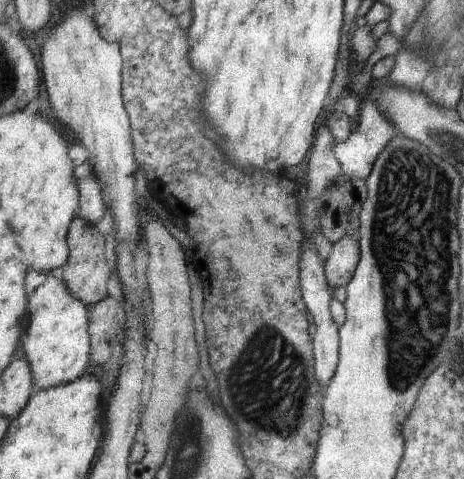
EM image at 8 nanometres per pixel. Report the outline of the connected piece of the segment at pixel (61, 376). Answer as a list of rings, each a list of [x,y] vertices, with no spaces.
[[[59,272],[45,274],[45,282],[28,298],[28,322],[22,334],[24,359],[31,370],[36,388],[46,390],[80,379],[90,363],[90,337],[88,332],[88,307],[76,300],[60,280]]]

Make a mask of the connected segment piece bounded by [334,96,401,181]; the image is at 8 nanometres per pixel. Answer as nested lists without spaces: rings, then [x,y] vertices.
[[[366,96],[366,100],[362,100],[360,112],[360,121],[355,132],[342,142],[336,142],[334,152],[338,162],[341,164],[341,172],[346,175],[346,180],[362,179],[365,181],[370,172],[372,172],[378,153],[389,143],[391,138],[400,135],[399,130],[391,124],[391,122],[375,107],[373,99]]]

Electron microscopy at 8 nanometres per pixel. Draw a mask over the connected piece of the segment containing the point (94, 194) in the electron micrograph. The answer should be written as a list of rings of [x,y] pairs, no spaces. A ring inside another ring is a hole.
[[[88,162],[72,168],[72,176],[79,190],[79,209],[76,217],[96,226],[108,212],[99,178]]]

